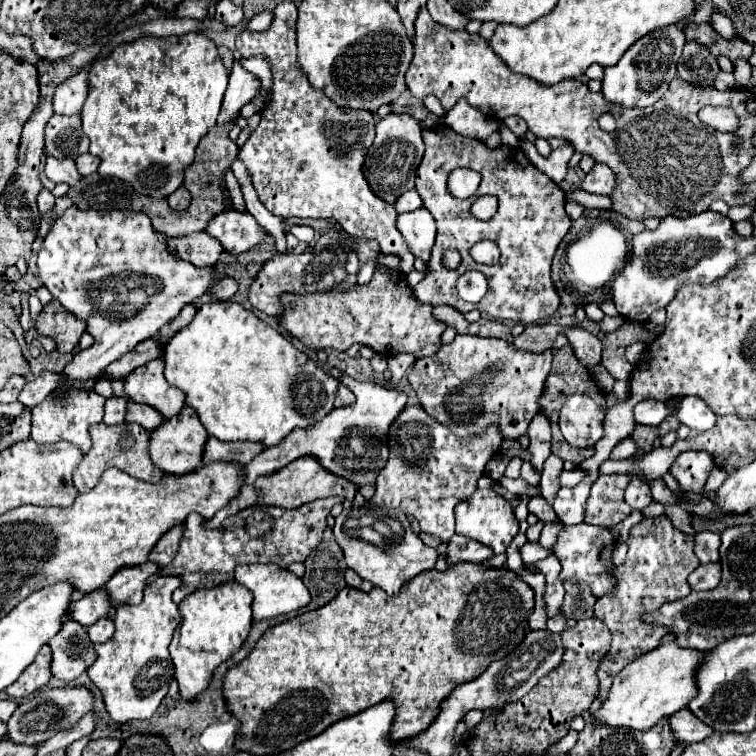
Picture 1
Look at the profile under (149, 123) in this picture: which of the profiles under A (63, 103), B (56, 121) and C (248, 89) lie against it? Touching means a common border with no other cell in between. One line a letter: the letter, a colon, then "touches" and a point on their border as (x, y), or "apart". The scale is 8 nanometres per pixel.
A: touches (87, 91)
B: touches (84, 133)
C: touches (222, 99)

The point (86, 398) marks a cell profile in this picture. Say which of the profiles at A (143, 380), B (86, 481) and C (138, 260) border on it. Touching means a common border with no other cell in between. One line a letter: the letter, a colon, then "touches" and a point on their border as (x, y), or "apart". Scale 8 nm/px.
A: apart
B: touches (90, 435)
C: touches (60, 405)

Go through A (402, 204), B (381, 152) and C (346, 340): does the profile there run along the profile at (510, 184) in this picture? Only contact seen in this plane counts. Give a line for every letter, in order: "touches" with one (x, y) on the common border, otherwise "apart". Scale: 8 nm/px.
A: touches (419, 196)
B: touches (422, 155)
C: touches (418, 301)

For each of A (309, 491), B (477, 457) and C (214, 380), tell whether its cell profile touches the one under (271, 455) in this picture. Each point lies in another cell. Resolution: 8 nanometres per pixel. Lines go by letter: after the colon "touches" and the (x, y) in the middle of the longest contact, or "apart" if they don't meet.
A: touches (320, 464)
B: touches (387, 444)
C: touches (300, 427)

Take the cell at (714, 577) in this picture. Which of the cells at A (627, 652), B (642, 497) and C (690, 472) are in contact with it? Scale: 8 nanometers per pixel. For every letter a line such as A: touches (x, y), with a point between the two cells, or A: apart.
A: touches (688, 577)
B: apart
C: apart

